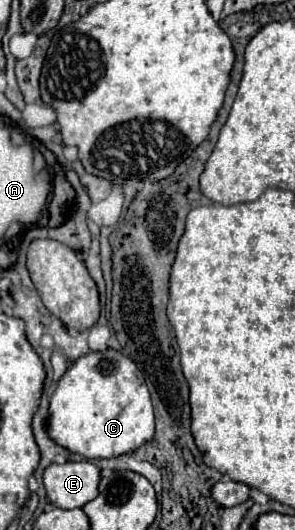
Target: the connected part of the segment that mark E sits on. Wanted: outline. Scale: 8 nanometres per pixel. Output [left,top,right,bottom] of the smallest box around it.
[43,461,99,509]

